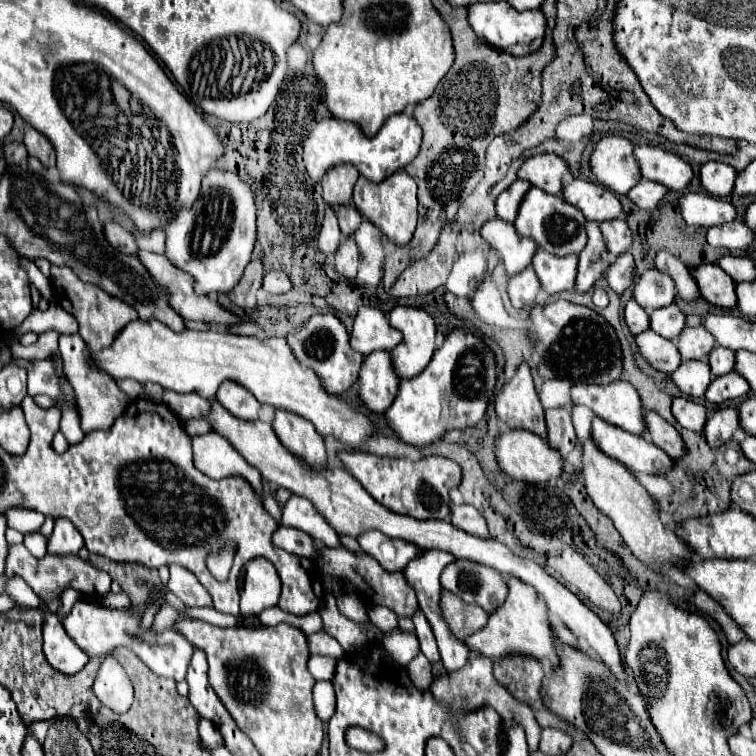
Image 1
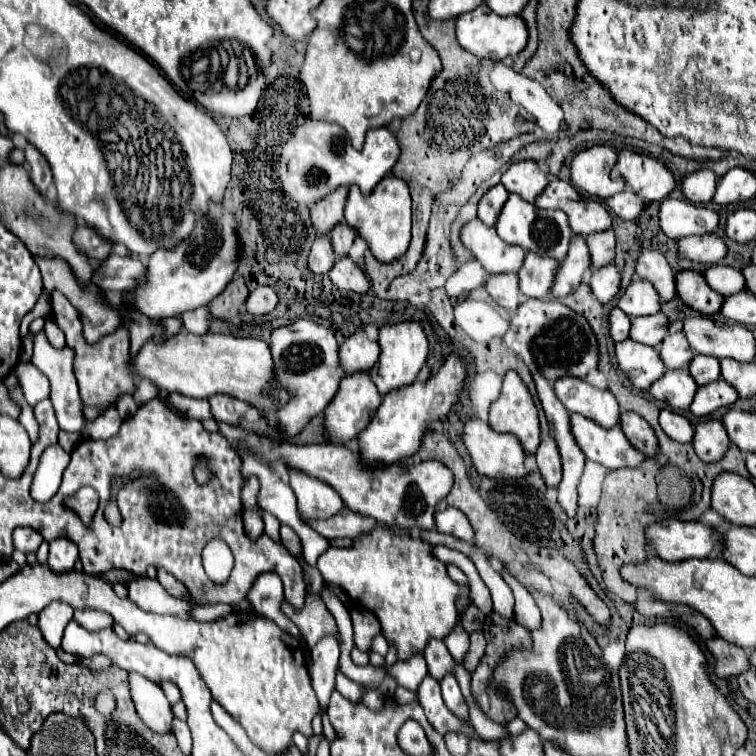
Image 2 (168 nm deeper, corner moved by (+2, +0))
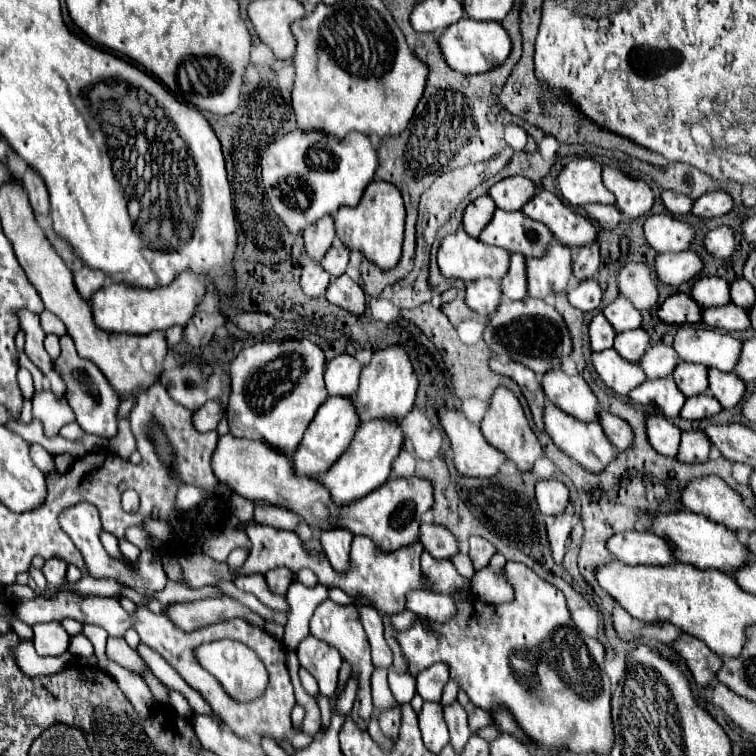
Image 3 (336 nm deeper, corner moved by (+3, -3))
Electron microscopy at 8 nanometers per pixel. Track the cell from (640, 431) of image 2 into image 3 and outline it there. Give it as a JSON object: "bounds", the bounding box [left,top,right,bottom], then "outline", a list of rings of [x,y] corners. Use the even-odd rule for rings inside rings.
{"bounds":[600,410,634,452],"outline":[[[600,410],[600,424],[602,424],[608,440],[616,446],[618,452],[626,452],[626,448],[630,448],[630,444],[634,444],[632,428],[622,418],[618,418],[606,410]]]}

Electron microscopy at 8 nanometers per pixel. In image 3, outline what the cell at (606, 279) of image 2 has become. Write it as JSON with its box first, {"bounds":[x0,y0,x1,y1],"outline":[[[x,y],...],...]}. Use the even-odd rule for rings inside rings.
{"bounds":[568,278,602,312],"outline":[[[596,278],[584,280],[584,282],[580,282],[578,288],[568,292],[568,300],[572,306],[576,306],[584,312],[590,312],[590,310],[598,308],[598,304],[602,300],[602,288],[600,288]]]}

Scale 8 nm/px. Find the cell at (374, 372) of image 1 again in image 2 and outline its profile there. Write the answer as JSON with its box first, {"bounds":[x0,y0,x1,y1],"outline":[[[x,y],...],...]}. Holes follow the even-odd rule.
{"bounds":[323,371,381,445],"outline":[[[367,371],[355,373],[351,377],[343,377],[339,383],[337,395],[323,411],[323,419],[325,419],[323,429],[325,429],[325,435],[329,437],[329,443],[347,445],[353,437],[357,437],[367,427],[367,421],[371,421],[371,417],[375,415],[379,401],[381,401],[379,393],[377,393],[375,385],[371,385],[371,377],[367,377]]]}

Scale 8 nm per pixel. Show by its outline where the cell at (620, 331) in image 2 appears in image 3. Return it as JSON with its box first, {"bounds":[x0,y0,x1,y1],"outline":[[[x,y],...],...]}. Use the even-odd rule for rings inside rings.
{"bounds":[590,312,616,352],"outline":[[[600,312],[590,324],[590,346],[592,346],[592,350],[600,352],[600,350],[606,350],[606,348],[612,348],[614,338],[616,338],[616,334],[614,334],[612,324]]]}

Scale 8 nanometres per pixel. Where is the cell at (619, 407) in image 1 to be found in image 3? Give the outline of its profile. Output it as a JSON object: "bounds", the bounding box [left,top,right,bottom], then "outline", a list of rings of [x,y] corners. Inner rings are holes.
{"bounds":[542,370,598,422],"outline":[[[550,370],[542,380],[542,388],[546,398],[562,412],[582,422],[598,422],[596,394],[580,374],[570,376],[562,370]]]}

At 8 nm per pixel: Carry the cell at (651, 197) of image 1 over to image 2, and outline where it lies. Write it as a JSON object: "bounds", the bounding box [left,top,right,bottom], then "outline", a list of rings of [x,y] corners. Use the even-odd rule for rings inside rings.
{"bounds":[605,189,643,221],"outline":[[[625,189],[623,193],[615,193],[613,197],[605,199],[607,207],[611,213],[615,213],[617,217],[631,221],[635,219],[641,211],[643,211],[643,203],[639,201],[639,197],[635,197],[635,193],[631,193],[631,189]]]}

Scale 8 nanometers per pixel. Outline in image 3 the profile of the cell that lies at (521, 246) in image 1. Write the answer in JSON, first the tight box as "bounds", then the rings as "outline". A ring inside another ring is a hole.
{"bounds":[438,228,510,282],"outline":[[[460,228],[442,240],[440,250],[438,250],[438,266],[444,276],[462,278],[466,282],[478,280],[478,278],[502,280],[502,276],[506,276],[506,272],[510,268],[510,252],[506,252],[504,248],[498,248],[498,246],[486,246],[478,238],[472,238],[470,234],[466,234],[464,228]]]}

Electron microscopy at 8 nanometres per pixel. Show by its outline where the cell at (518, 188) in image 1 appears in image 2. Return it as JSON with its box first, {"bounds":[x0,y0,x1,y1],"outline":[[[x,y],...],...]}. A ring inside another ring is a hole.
{"bounds":[477,185,509,227],"outline":[[[495,185],[491,187],[479,201],[479,207],[477,207],[477,217],[487,225],[487,227],[493,227],[495,225],[495,217],[499,213],[499,209],[503,209],[505,201],[507,201],[509,193],[503,189],[503,185]]]}

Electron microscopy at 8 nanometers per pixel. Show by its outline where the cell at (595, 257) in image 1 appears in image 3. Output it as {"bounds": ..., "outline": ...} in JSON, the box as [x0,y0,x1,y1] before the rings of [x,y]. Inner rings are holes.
{"bounds":[526,242,572,298],"outline":[[[552,242],[548,254],[526,260],[528,296],[546,298],[548,294],[564,292],[572,278],[572,250]]]}

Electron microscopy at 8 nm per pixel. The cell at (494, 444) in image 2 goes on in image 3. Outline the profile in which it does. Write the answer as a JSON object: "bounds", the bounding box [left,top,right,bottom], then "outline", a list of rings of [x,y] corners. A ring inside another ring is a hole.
{"bounds":[438,408,506,478],"outline":[[[440,408],[438,412],[444,432],[450,438],[456,470],[464,476],[492,478],[500,472],[500,466],[506,462],[506,456],[486,442],[480,432],[480,426],[466,420],[458,410]]]}

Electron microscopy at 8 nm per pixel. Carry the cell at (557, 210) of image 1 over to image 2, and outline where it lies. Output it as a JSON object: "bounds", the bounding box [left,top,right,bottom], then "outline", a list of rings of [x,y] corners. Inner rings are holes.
{"bounds":[493,195,571,261],"outline":[[[509,195],[507,203],[503,205],[497,223],[493,225],[493,229],[497,231],[497,235],[509,243],[509,245],[519,245],[527,251],[539,253],[539,255],[547,255],[551,259],[561,261],[567,255],[567,245],[571,239],[571,229],[567,225],[567,217],[563,211],[553,211],[553,209],[535,209],[533,203],[523,201],[521,197]]]}

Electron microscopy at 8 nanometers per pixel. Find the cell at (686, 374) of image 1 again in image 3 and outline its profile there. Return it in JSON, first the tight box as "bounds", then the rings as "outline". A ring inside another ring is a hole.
{"bounds":[630,378,686,418],"outline":[[[658,378],[658,380],[646,380],[638,388],[630,392],[630,398],[642,406],[656,406],[662,410],[666,418],[674,418],[680,414],[682,404],[686,402],[686,396],[678,392],[678,386],[670,378]]]}

